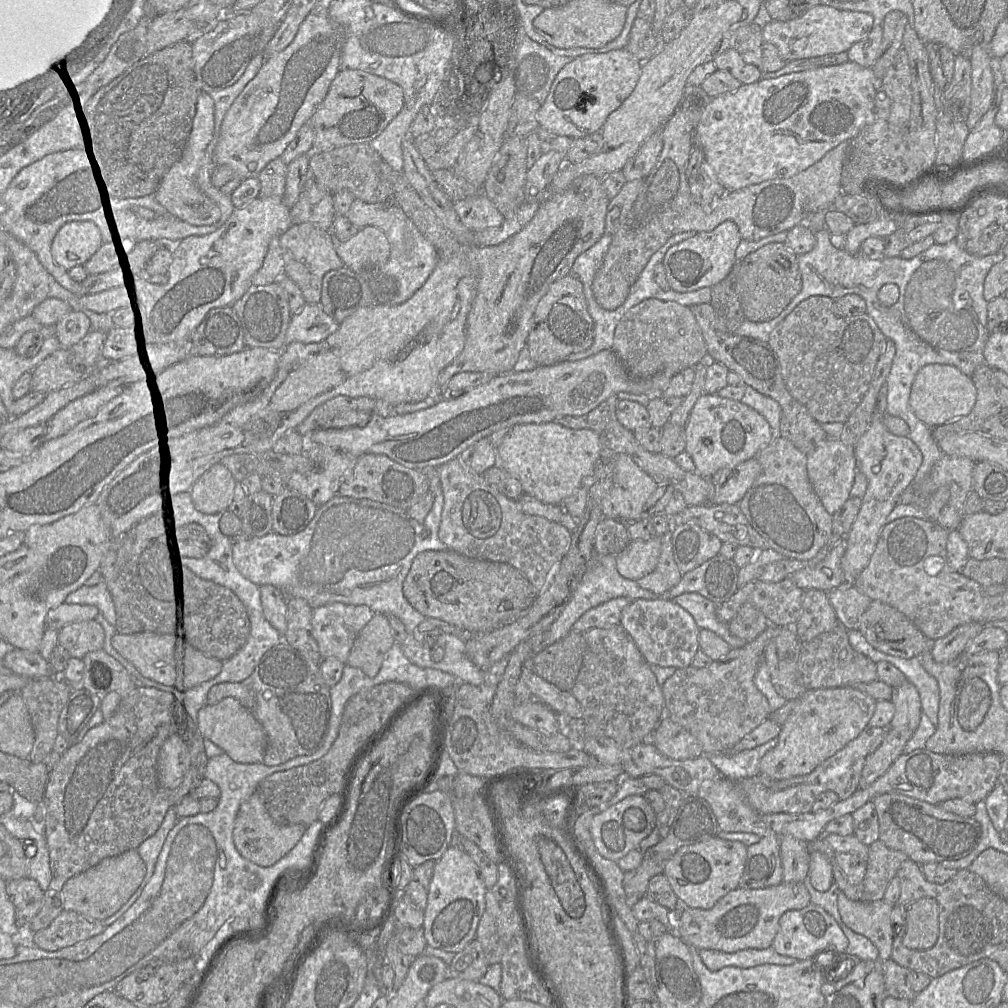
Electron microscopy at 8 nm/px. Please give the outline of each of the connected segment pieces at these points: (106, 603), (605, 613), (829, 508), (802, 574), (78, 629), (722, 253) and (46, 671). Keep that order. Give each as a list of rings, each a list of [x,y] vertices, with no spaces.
[[[103,580],[93,586],[81,586],[70,593],[65,602],[68,604],[94,605],[109,624],[114,626],[116,622],[113,600]]]
[[[618,597],[586,611],[572,626],[571,632],[585,633],[593,628],[603,628],[620,624],[623,609],[632,600]]]
[[[828,437],[814,451],[805,455],[809,481],[826,511],[833,515],[850,498],[857,472],[853,447],[845,444],[841,439]]]
[[[846,537],[840,539],[827,556],[814,567],[804,567],[790,576],[792,581],[803,590],[818,589],[830,591],[845,584],[841,559],[847,548]]]
[[[95,619],[69,623],[57,632],[58,643],[73,658],[82,659],[88,652],[103,649],[104,630]]]
[[[727,220],[712,231],[698,232],[671,246],[662,261],[670,288],[676,292],[692,292],[705,287],[711,288],[725,279],[736,262],[735,251],[741,239],[737,225]]]
[[[13,648],[4,656],[3,665],[12,673],[30,679],[54,675],[49,662],[35,651]]]

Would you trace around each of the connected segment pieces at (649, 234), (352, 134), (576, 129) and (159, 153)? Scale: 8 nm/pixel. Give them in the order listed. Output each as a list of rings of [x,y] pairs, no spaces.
[[[679,104],[660,132],[663,149],[658,161],[643,179],[637,200],[623,225],[613,235],[608,252],[592,283],[597,303],[608,311],[623,305],[650,258],[673,235],[673,218],[694,202],[686,177],[686,168],[693,148],[693,127]]]
[[[341,69],[309,120],[314,130],[314,141],[307,154],[311,157],[342,146],[369,143],[382,133],[403,105],[404,92],[396,83],[363,70]]]
[[[626,48],[573,58],[555,77],[545,102],[537,112],[539,126],[572,139],[599,132],[607,117],[634,90],[642,63]]]
[[[190,40],[145,56],[101,88],[100,101],[88,117],[88,148],[83,152],[96,175],[126,199],[154,195],[165,174],[182,157],[188,145],[201,92],[194,73]]]

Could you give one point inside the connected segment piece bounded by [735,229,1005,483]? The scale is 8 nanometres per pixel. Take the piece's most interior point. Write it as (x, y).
(931, 306)

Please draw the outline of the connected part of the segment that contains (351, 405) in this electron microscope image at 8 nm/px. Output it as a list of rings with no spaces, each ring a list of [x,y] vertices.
[[[334,397],[316,407],[297,430],[305,438],[317,429],[357,426],[358,413],[372,413],[375,401],[370,397]]]

